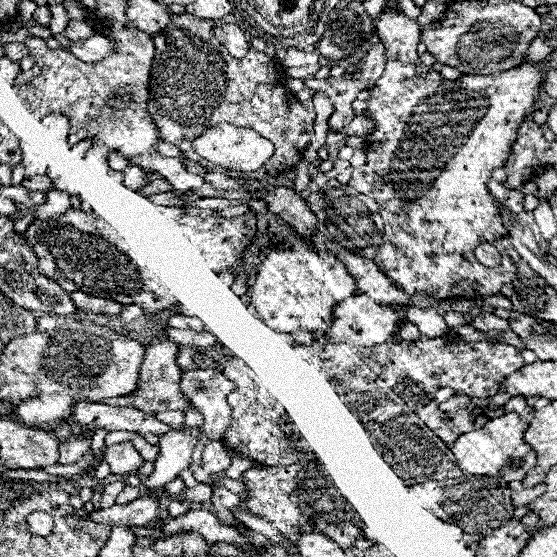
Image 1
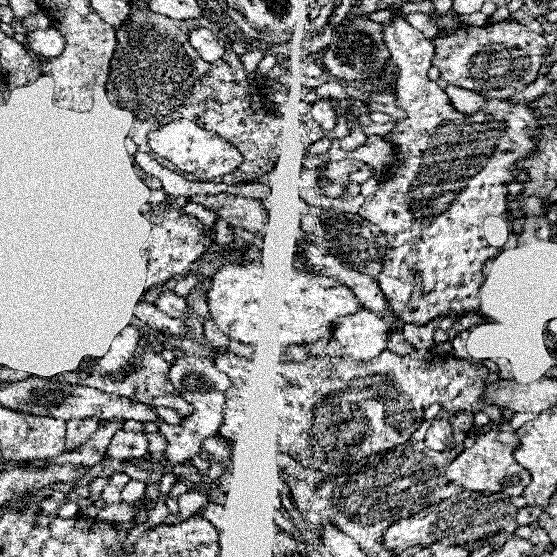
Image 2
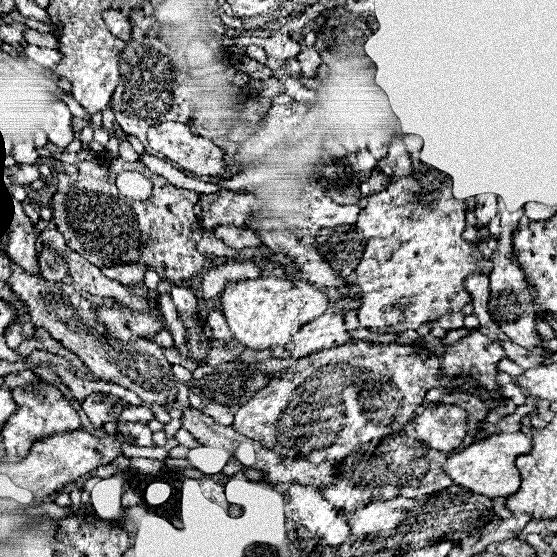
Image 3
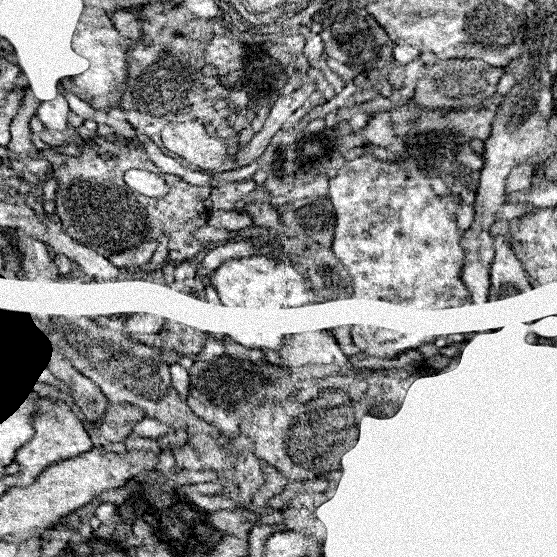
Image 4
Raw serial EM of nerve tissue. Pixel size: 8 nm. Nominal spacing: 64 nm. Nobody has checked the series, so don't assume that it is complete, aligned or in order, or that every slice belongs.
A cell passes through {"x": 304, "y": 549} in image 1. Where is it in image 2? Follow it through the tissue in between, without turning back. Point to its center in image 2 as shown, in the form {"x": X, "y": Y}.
{"x": 346, "y": 554}

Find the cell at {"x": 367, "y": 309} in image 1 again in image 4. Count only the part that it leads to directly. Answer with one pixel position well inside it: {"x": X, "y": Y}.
{"x": 314, "y": 344}

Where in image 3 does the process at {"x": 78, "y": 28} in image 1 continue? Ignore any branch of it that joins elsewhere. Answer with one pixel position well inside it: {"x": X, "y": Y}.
{"x": 35, "y": 39}

